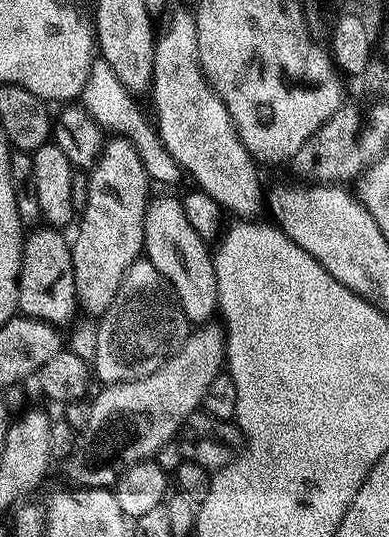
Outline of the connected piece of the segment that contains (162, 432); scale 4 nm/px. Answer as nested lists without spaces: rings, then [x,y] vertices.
[[[209,320],[197,325],[184,339],[180,349],[164,360],[150,376],[142,376],[138,380],[129,382],[114,382],[103,387],[104,390],[96,399],[90,402],[90,420],[86,420],[83,430],[76,435],[76,447],[71,450],[62,466],[68,473],[73,487],[99,486],[101,488],[115,487],[120,478],[120,472],[126,466],[133,466],[136,462],[151,459],[162,448],[162,444],[173,441],[180,433],[180,426],[191,414],[201,409],[206,388],[210,380],[218,376],[225,369],[226,355],[224,353],[223,325]]]

